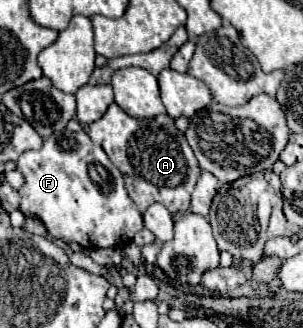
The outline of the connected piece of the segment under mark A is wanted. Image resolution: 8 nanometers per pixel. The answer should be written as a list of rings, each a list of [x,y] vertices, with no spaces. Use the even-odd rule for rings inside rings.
[[[110,104],[100,120],[88,124],[88,136],[94,144],[104,144],[104,152],[122,172],[128,194],[140,212],[144,212],[150,202],[164,204],[172,214],[190,208],[190,196],[200,178],[200,166],[184,134],[174,126],[174,120],[168,114],[150,120],[136,120],[118,104]]]

